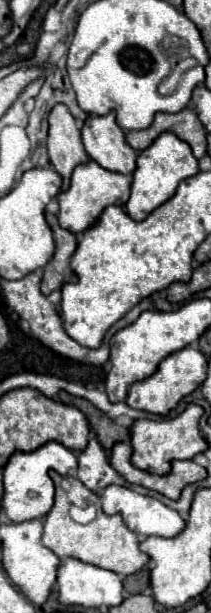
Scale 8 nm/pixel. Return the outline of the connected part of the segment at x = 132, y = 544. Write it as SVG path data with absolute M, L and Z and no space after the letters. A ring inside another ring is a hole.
M52 472L52 480L56 484L56 496L54 496L54 506L46 514L44 520L44 534L42 534L42 544L50 548L60 560L64 558L76 558L80 562L112 570L120 576L128 576L138 572L150 558L138 548L138 536L124 524L122 516L106 516L100 510L98 496L90 492L82 482L78 482L74 476L60 476ZM74 502L92 502L98 506L98 516L90 524L76 524L68 510Z

